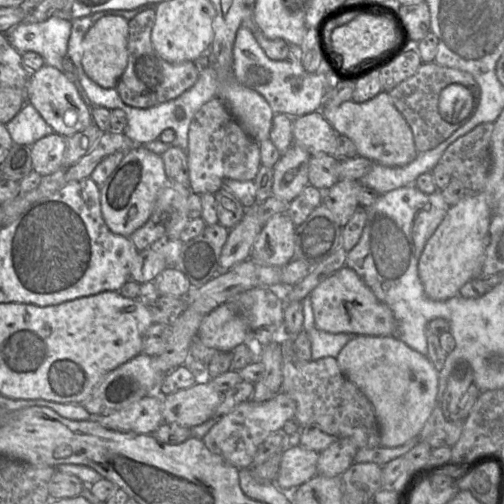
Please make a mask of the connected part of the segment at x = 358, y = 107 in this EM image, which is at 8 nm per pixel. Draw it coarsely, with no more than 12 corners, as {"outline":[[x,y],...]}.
{"outline":[[387,92],[320,111],[358,156],[386,167],[417,157]]}

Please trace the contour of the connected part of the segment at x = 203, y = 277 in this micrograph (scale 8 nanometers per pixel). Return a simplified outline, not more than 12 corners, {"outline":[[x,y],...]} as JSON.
{"outline":[[207,225],[176,261],[193,288],[220,272],[229,229]]}

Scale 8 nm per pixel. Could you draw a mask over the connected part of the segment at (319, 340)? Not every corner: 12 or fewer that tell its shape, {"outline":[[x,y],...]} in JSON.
{"outline":[[310,296],[301,302],[311,359],[336,358],[355,336],[332,334],[315,325]]}

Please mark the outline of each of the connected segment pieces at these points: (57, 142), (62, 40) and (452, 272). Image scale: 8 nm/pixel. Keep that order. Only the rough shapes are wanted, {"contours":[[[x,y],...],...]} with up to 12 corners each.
{"contours":[[[54,132],[31,145],[42,177],[64,169],[65,137]],[[23,21],[4,34],[21,54],[36,52],[64,72],[71,21]],[[482,192],[452,206],[418,262],[425,295],[459,295],[484,259]]]}

